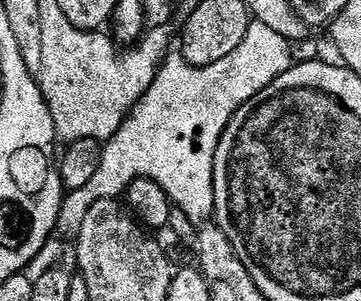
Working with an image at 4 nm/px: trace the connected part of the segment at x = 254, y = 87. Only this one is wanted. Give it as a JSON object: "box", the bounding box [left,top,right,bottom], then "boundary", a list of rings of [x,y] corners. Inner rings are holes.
{"box":[55,23,294,238],"boundary":[[[249,23],[246,36],[238,42],[234,54],[226,54],[222,62],[214,62],[210,66],[194,66],[186,62],[179,54],[169,54],[161,67],[157,70],[156,80],[142,98],[128,113],[120,129],[103,145],[100,154],[100,165],[94,173],[94,178],[81,189],[69,191],[64,197],[55,235],[60,238],[75,238],[80,233],[82,222],[99,200],[116,200],[127,193],[129,186],[136,180],[153,180],[167,194],[175,211],[186,214],[190,222],[197,226],[209,223],[213,219],[216,207],[214,206],[214,154],[220,141],[220,135],[232,116],[250,98],[254,98],[274,78],[286,74],[286,70],[294,63],[292,57],[293,45],[282,34],[270,30],[270,26]]]}

